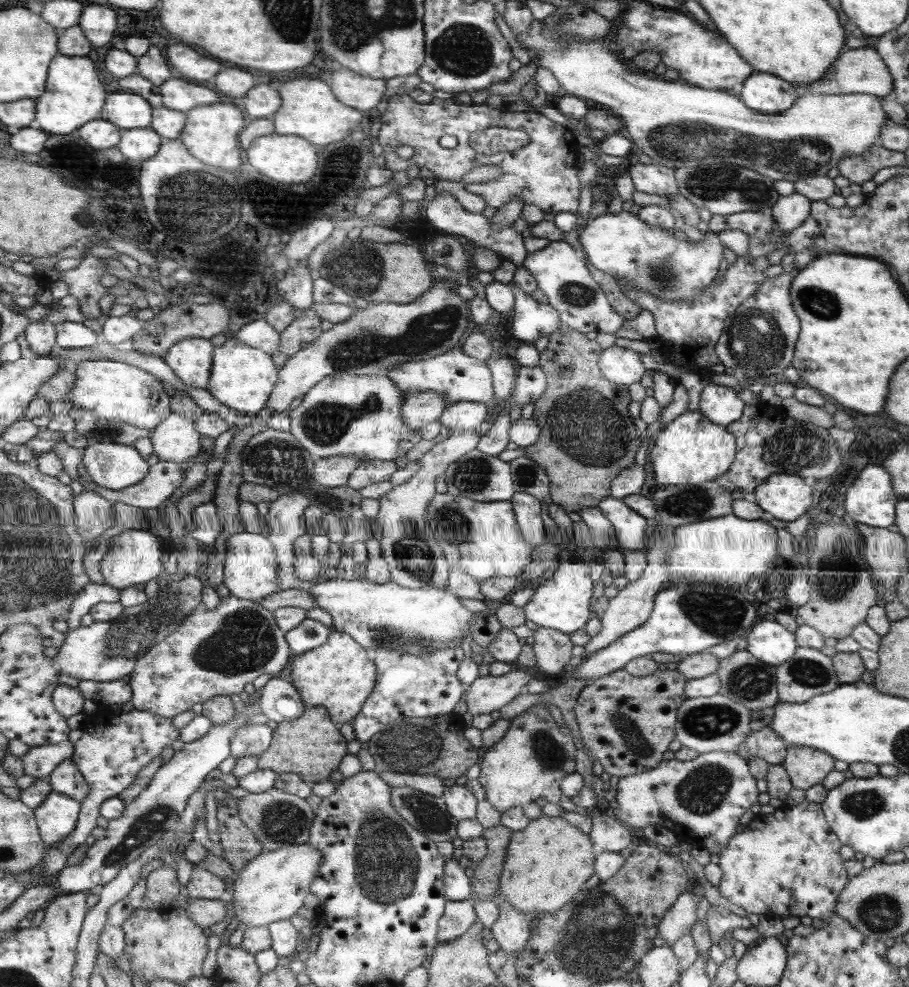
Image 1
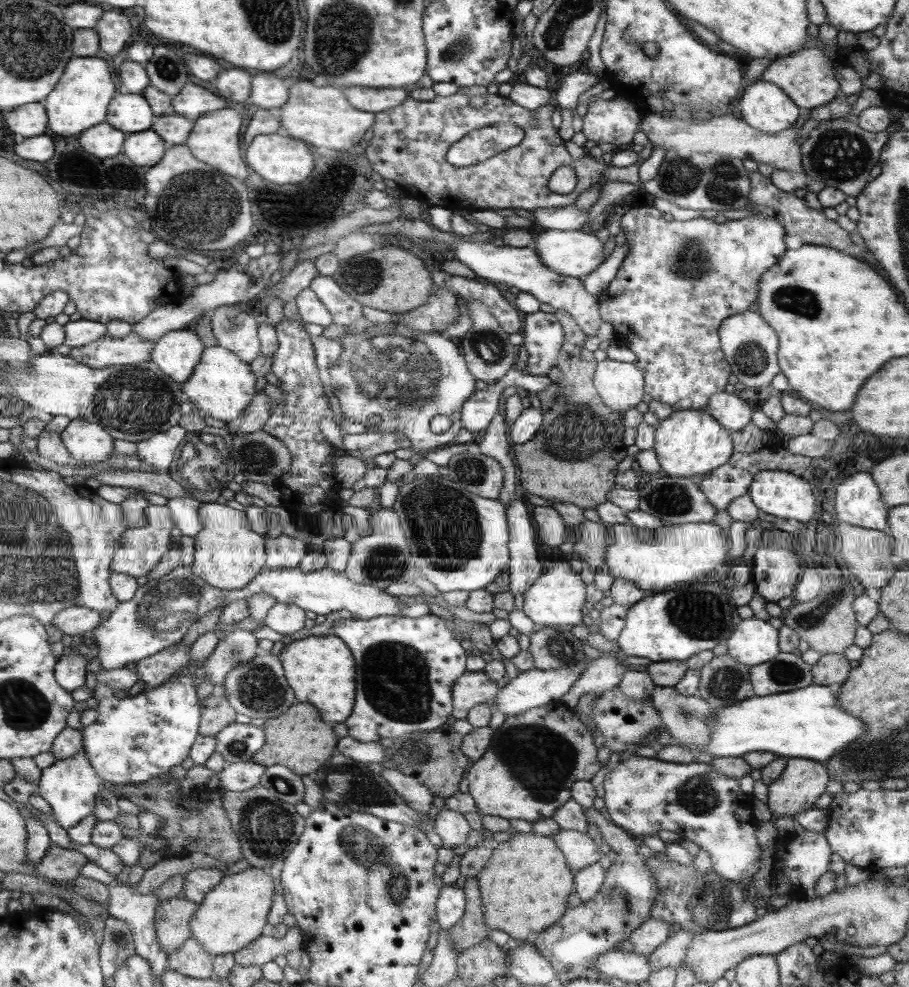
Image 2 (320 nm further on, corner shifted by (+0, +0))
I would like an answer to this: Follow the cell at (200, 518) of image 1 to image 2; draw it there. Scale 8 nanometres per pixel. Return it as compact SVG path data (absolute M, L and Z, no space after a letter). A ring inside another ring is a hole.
M171 498L168 508L176 523L176 527L181 530L182 536L195 538L200 530L203 530L204 522L200 517L200 510L203 504L195 498Z

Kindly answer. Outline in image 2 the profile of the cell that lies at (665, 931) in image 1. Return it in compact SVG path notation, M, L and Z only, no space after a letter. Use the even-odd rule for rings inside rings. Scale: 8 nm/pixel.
M648 919L636 931L631 932L631 951L648 956L669 937L670 925L661 920Z

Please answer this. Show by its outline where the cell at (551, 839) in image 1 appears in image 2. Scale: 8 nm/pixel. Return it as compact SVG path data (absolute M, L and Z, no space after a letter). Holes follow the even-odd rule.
M515 832L508 841L494 845L486 866L476 876L483 923L488 932L499 930L509 935L513 943L525 942L529 932L541 933L562 919L574 878L565 855L551 836Z

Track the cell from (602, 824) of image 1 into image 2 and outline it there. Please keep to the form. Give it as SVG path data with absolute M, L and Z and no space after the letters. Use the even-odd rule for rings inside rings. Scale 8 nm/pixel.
M569 829L559 831L551 837L565 855L571 872L598 862L603 855L599 849L595 848L593 841L586 833Z

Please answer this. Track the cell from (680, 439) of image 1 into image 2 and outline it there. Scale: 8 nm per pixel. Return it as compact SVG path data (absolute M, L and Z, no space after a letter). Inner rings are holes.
M682 410L672 412L654 427L654 446L661 474L690 478L695 475L715 471L722 467L733 455L733 440L723 430L714 417L701 411Z

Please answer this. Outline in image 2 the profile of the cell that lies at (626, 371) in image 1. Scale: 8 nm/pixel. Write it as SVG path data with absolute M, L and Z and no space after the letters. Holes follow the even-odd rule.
M604 359L595 369L594 384L603 403L613 412L625 412L635 408L643 396L641 369L633 363Z

